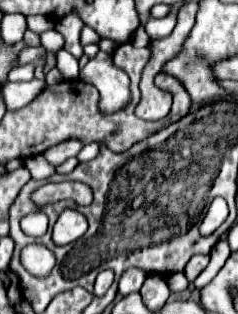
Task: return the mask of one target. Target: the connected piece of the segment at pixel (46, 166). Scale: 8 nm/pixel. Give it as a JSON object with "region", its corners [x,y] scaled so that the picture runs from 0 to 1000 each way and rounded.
{"region":[[[181,490],[139,497],[139,503],[113,503],[113,510],[105,510],[105,529],[122,535],[122,548],[130,548],[130,561],[139,561],[147,573],[206,567],[206,561],[231,548],[231,535],[181,503]]]}

